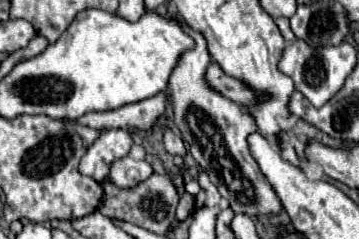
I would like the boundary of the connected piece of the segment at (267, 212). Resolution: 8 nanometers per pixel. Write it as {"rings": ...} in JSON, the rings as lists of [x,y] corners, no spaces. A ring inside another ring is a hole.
{"rings":[[[182,23],[182,27],[196,41],[196,47],[182,55],[168,83],[174,121],[182,133],[182,139],[186,139],[192,157],[210,175],[210,181],[218,187],[220,195],[230,201],[230,207],[234,209],[234,213],[246,213],[250,217],[280,215],[282,201],[272,189],[272,185],[268,183],[268,179],[264,177],[264,173],[260,171],[248,147],[248,135],[256,131],[252,117],[244,111],[242,105],[232,103],[230,99],[224,99],[222,95],[216,95],[216,91],[212,91],[206,85],[204,71],[210,63],[206,39],[198,31],[192,31],[188,25]]]}

